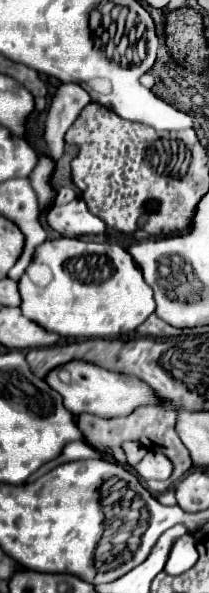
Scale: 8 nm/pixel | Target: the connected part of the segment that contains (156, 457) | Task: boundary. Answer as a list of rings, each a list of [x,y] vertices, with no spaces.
[[[147,452],[147,456],[135,466],[135,470],[145,480],[169,480],[173,474],[173,464],[163,454]]]

